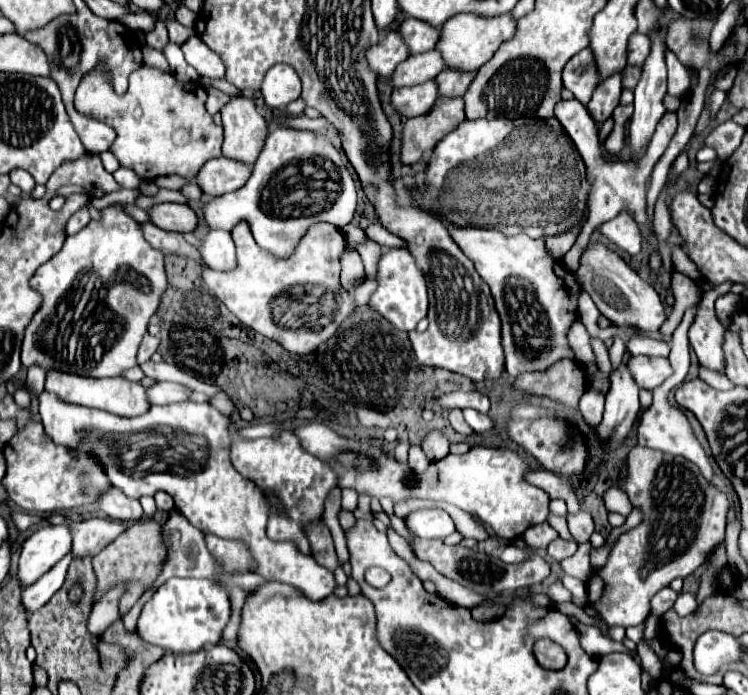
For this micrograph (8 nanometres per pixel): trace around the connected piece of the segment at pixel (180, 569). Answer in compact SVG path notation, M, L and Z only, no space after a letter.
M173 511L173 515L163 525L163 539L167 547L165 567L146 591L157 590L169 577L215 577L219 573L215 561L203 545L203 533L195 529L185 515Z

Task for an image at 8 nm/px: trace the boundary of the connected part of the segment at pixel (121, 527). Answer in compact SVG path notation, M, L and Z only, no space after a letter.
M93 517L87 521L71 523L73 531L73 555L75 557L95 557L113 539L117 539L127 529L125 523L107 517Z

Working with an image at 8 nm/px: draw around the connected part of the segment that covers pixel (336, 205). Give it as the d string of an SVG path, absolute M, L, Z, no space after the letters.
M277 127L267 135L249 181L237 191L211 197L203 205L203 215L209 227L225 231L231 231L239 221L247 221L261 249L277 259L289 259L311 225L327 221L343 227L353 219L355 207L355 181L333 143L315 131Z

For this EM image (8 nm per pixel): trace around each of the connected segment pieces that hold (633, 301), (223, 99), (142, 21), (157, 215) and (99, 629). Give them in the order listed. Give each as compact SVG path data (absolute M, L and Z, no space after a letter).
M589 243L587 251L581 257L581 265L575 271L583 291L591 295L601 315L605 315L617 327L637 327L641 331L659 331L667 321L665 307L659 299L659 293L647 285L617 253L607 249L601 243Z
M205 87L205 91L207 91L207 103L205 103L207 111L209 111L211 115L219 113L219 109L227 103L227 97L229 97L229 95L225 95L223 91L219 91L219 89L215 89L215 87Z
M139 11L139 13L129 13L127 17L121 17L121 21L125 21L125 25L131 25L133 31L145 31L147 33L157 23L157 17L153 13Z
M159 203L145 209L149 221L165 231L193 231L197 227L197 215L189 205L179 203Z
M123 583L123 585L119 585L119 587L109 589L109 591L99 599L99 603L93 607L91 617L89 617L89 623L87 623L87 627L89 627L89 631L91 631L93 635L101 635L109 625L113 625L113 623L119 619L117 603L119 603L125 587L127 587L127 585Z

